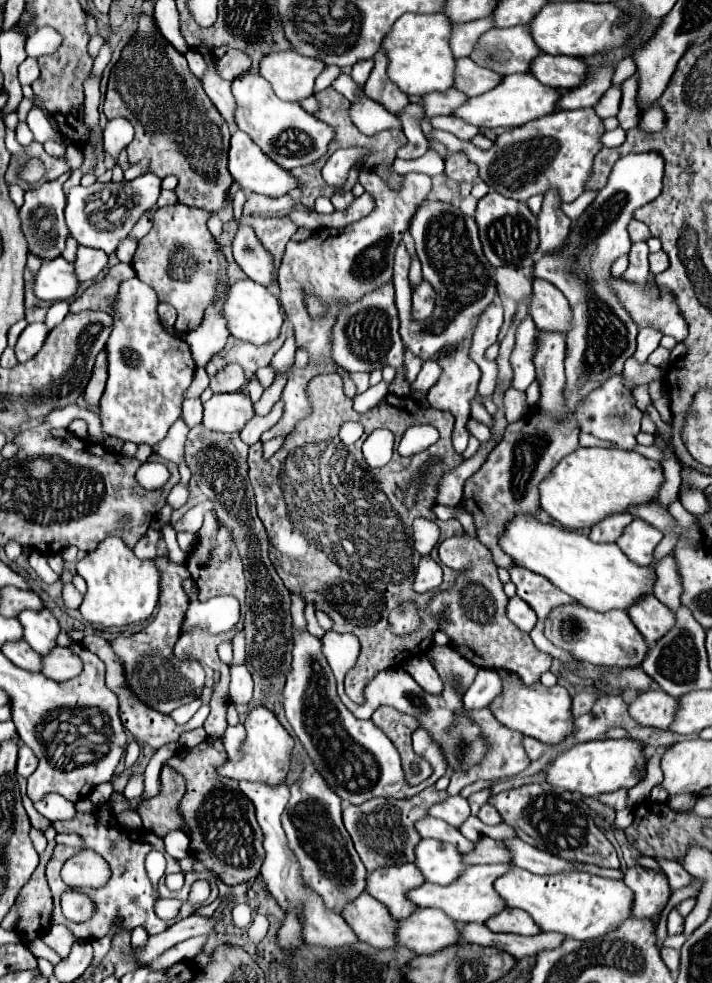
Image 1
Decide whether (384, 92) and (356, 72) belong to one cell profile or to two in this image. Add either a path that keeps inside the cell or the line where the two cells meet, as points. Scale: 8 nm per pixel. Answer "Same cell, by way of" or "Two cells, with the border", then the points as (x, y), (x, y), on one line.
Two cells, with the border (362, 90), (364, 88), (364, 84), (367, 82), (367, 79), (369, 78), (369, 75), (371, 74), (372, 68), (374, 67), (373, 58)

